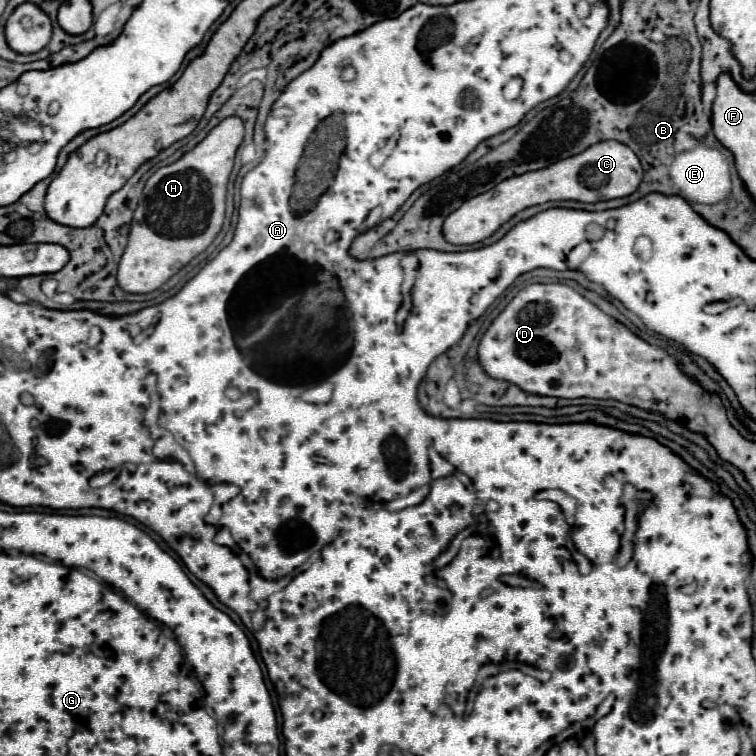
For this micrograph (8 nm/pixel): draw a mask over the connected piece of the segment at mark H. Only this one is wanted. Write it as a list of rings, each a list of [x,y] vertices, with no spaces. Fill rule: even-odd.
[[[226,117],[194,149],[150,175],[118,265],[116,279],[124,291],[150,293],[158,289],[214,241],[224,221],[226,185],[242,139],[244,125],[240,117]]]

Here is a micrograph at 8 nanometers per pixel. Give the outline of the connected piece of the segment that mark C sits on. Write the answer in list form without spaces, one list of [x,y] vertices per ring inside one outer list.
[[[600,141],[586,151],[560,159],[544,169],[508,177],[488,193],[464,201],[444,221],[444,237],[452,245],[472,245],[490,237],[502,223],[512,219],[518,211],[546,201],[572,199],[580,203],[596,203],[604,199],[626,197],[638,189],[642,181],[642,165],[636,153],[620,141]]]

